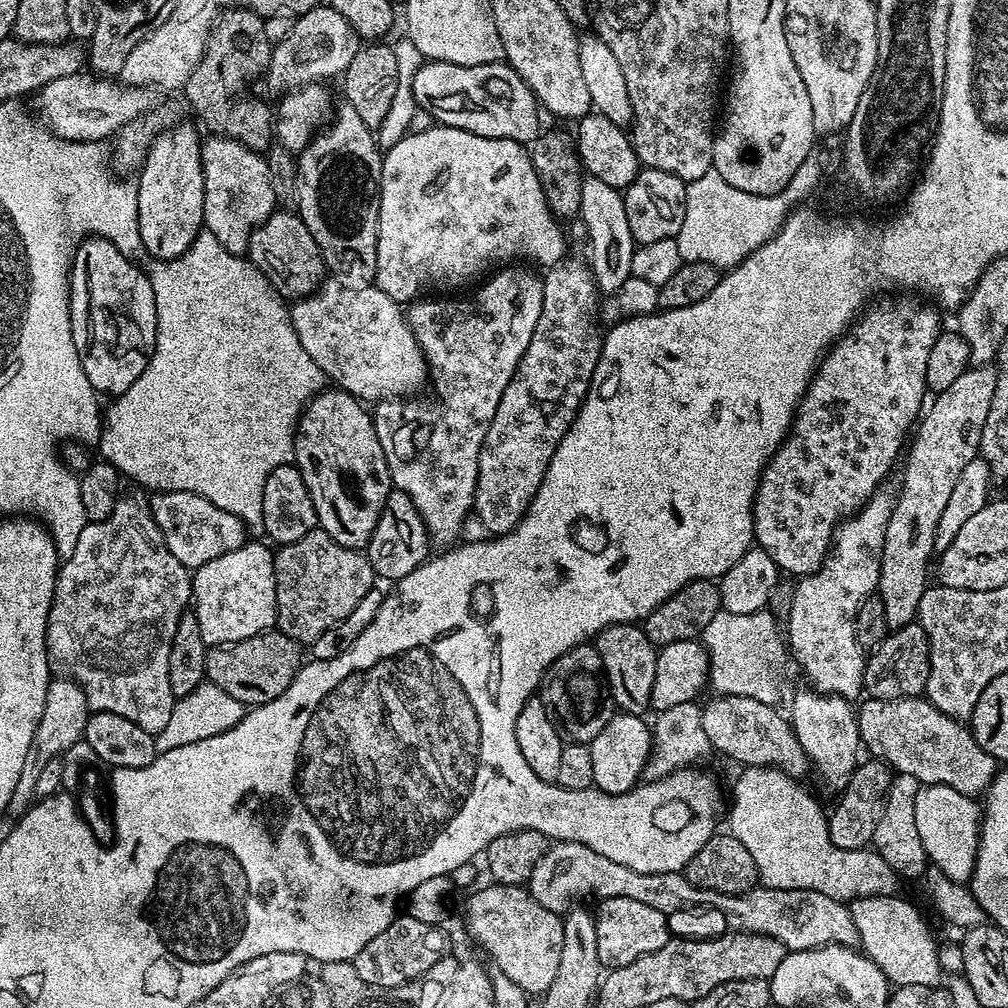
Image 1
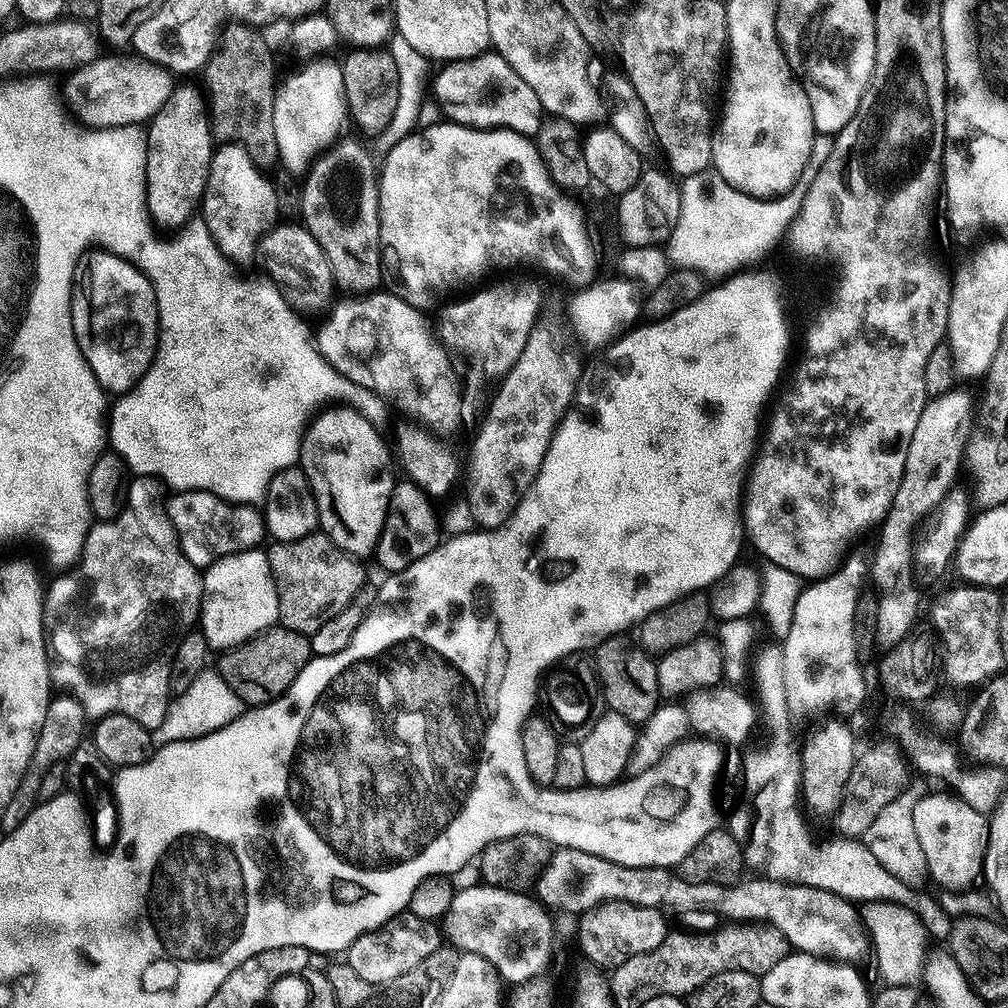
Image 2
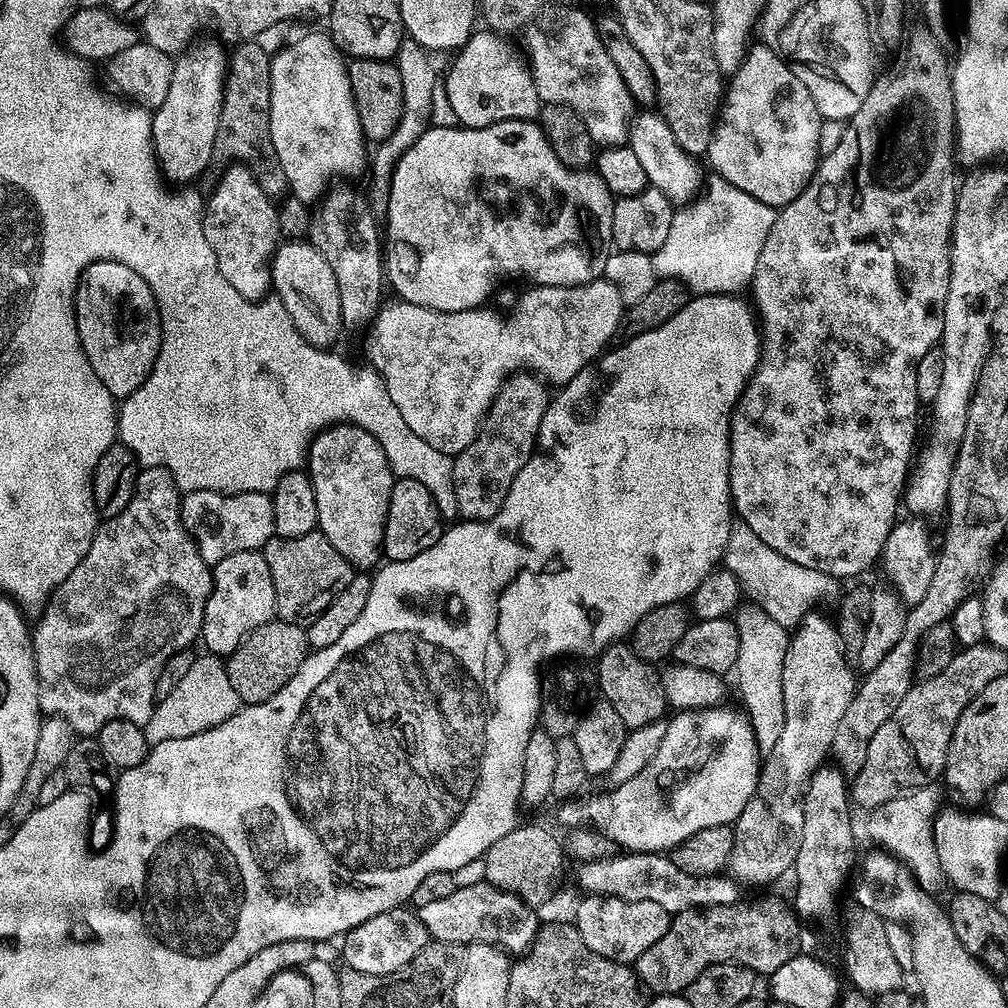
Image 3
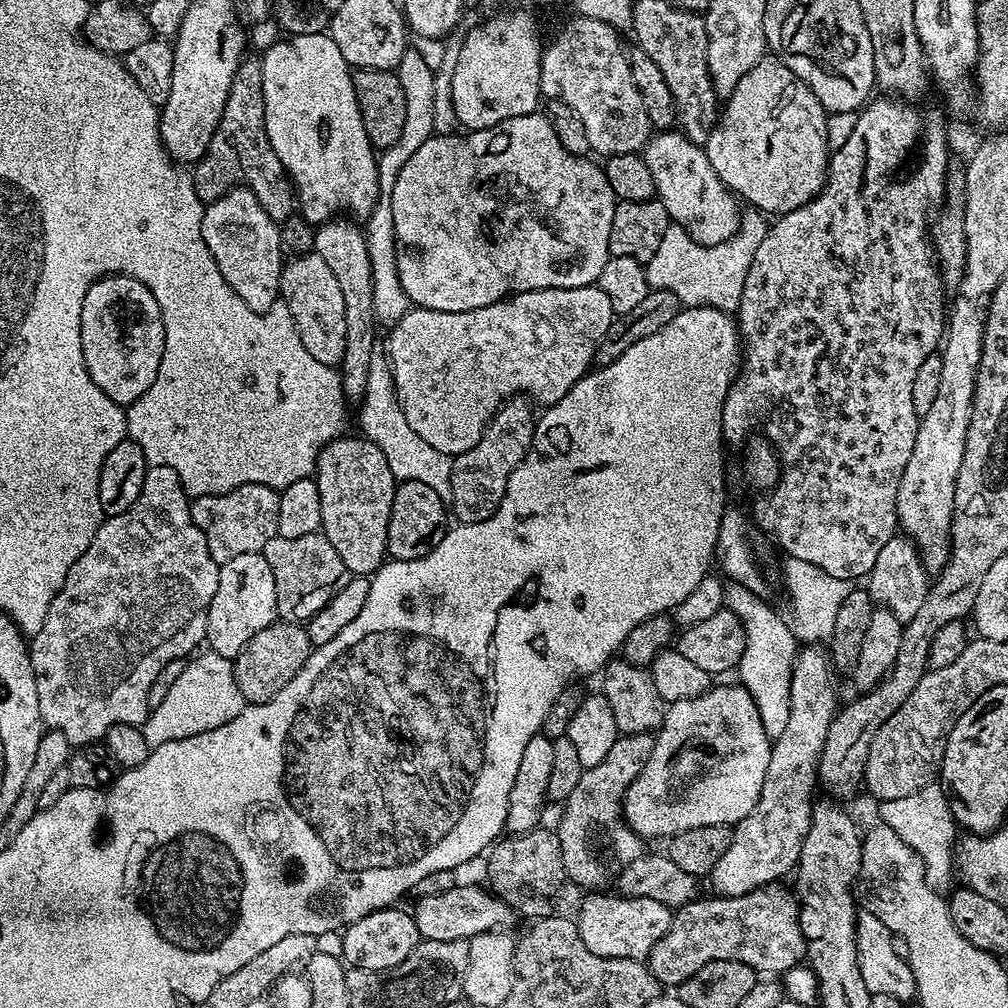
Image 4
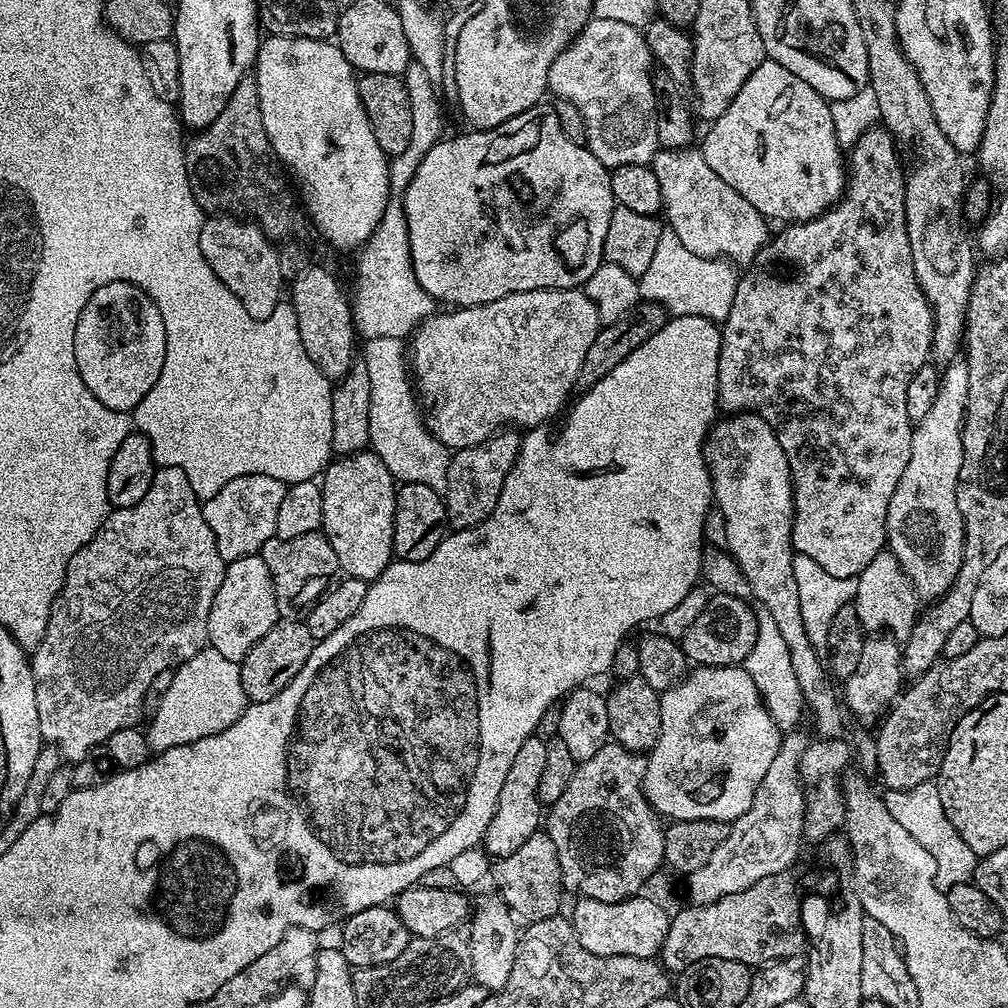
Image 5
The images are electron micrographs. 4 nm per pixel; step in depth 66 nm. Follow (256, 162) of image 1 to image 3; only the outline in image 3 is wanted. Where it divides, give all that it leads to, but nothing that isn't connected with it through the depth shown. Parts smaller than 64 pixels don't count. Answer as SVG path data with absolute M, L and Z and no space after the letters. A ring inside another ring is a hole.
M228 166L220 176L212 197L204 206L204 233L210 250L214 250L216 270L242 294L242 298L257 302L265 299L272 288L272 253L281 243L280 216L273 197L258 186L255 174L247 166Z

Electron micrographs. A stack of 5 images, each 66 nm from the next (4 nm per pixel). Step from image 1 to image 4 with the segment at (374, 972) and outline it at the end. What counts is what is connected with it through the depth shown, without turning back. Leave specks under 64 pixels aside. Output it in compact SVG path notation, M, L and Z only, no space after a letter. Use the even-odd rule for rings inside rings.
M400 907L379 908L358 918L353 924L343 929L339 937L341 940L338 952L345 965L362 970L385 972L398 966L398 962L406 962L406 958L414 954L422 937L416 925L415 915L409 909L407 912L406 909Z

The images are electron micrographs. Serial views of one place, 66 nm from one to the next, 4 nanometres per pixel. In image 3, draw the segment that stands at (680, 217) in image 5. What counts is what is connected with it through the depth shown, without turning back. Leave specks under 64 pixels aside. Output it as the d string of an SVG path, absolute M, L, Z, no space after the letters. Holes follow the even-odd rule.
M659 111L640 112L637 116L635 113L628 126L626 144L634 150L642 170L646 170L649 185L662 190L662 194L666 194L673 205L683 206L689 203L701 191L702 176L700 180L700 168L696 165L699 163L678 146L674 134Z

